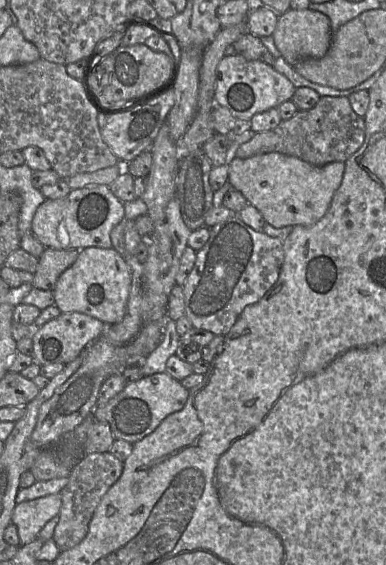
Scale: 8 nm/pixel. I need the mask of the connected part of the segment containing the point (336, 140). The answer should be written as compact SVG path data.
M322 96L317 104L309 110L298 110L287 120L281 120L278 126L270 131L255 133L246 143L236 151L240 159L250 158L255 155L278 152L288 156L297 157L314 166L323 166L331 162L345 162L363 145L365 140L365 121L352 109L348 97Z

